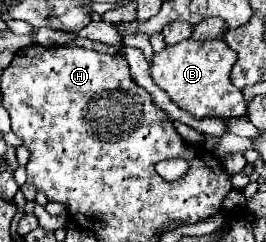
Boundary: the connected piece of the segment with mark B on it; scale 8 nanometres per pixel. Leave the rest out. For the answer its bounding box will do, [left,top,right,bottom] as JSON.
[150,38,246,118]

